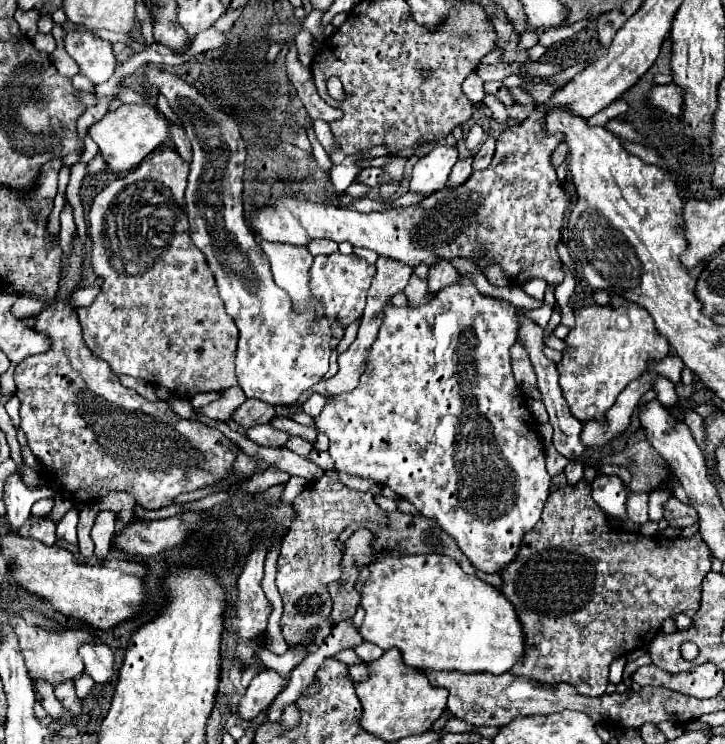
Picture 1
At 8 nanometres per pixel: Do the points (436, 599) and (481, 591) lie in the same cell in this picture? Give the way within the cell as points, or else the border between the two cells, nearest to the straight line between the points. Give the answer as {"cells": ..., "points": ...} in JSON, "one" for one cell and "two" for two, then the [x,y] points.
{"cells":"one","points":[[444,596]]}

